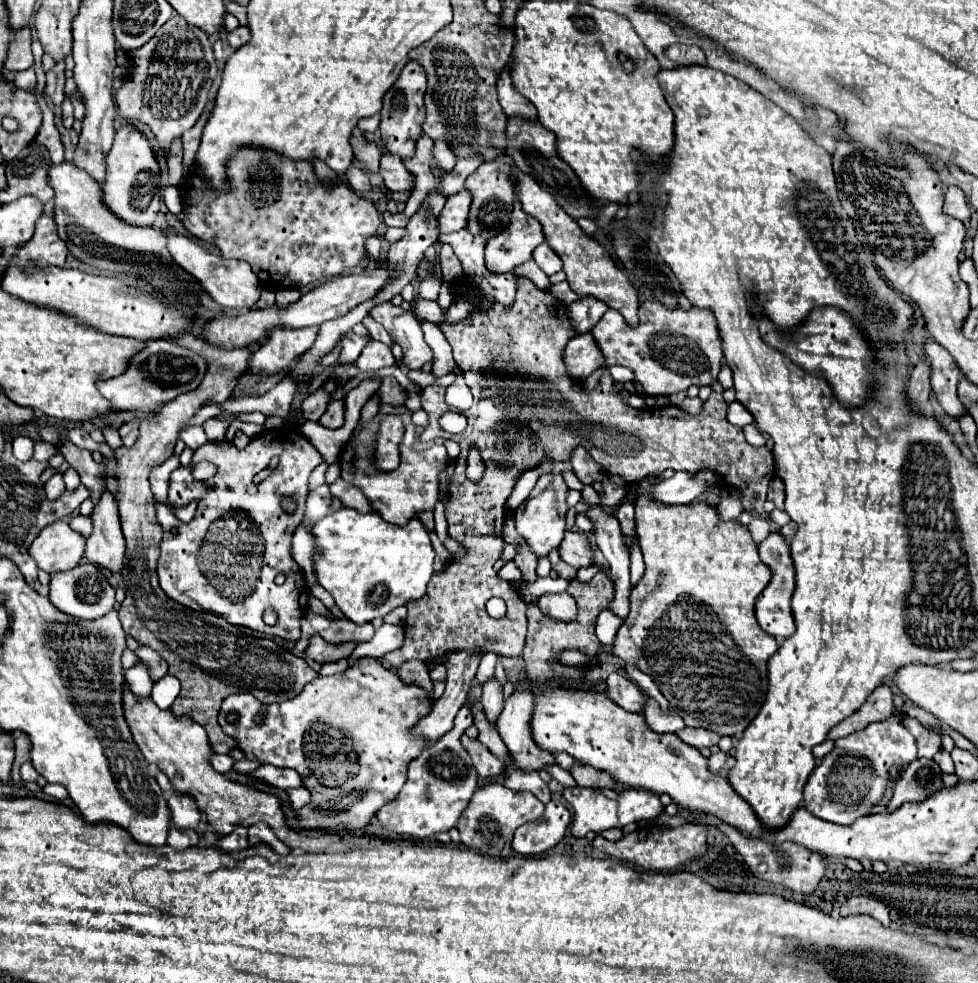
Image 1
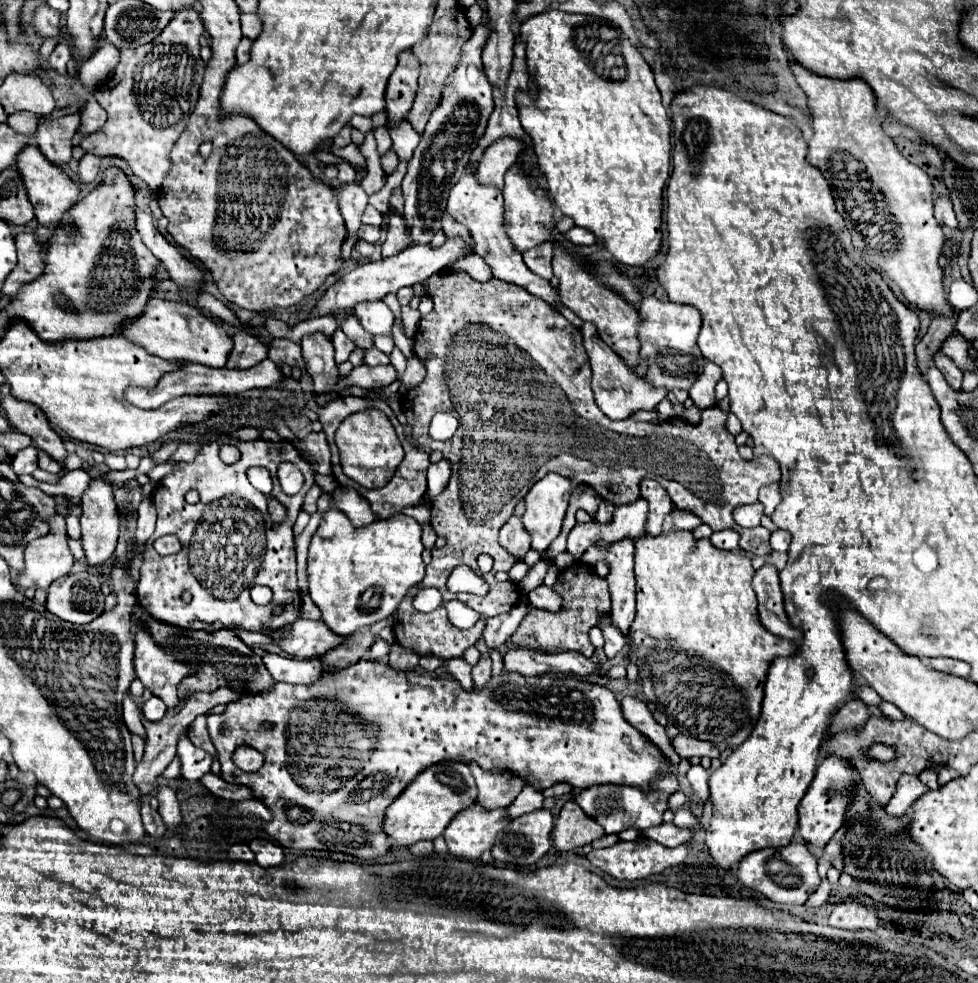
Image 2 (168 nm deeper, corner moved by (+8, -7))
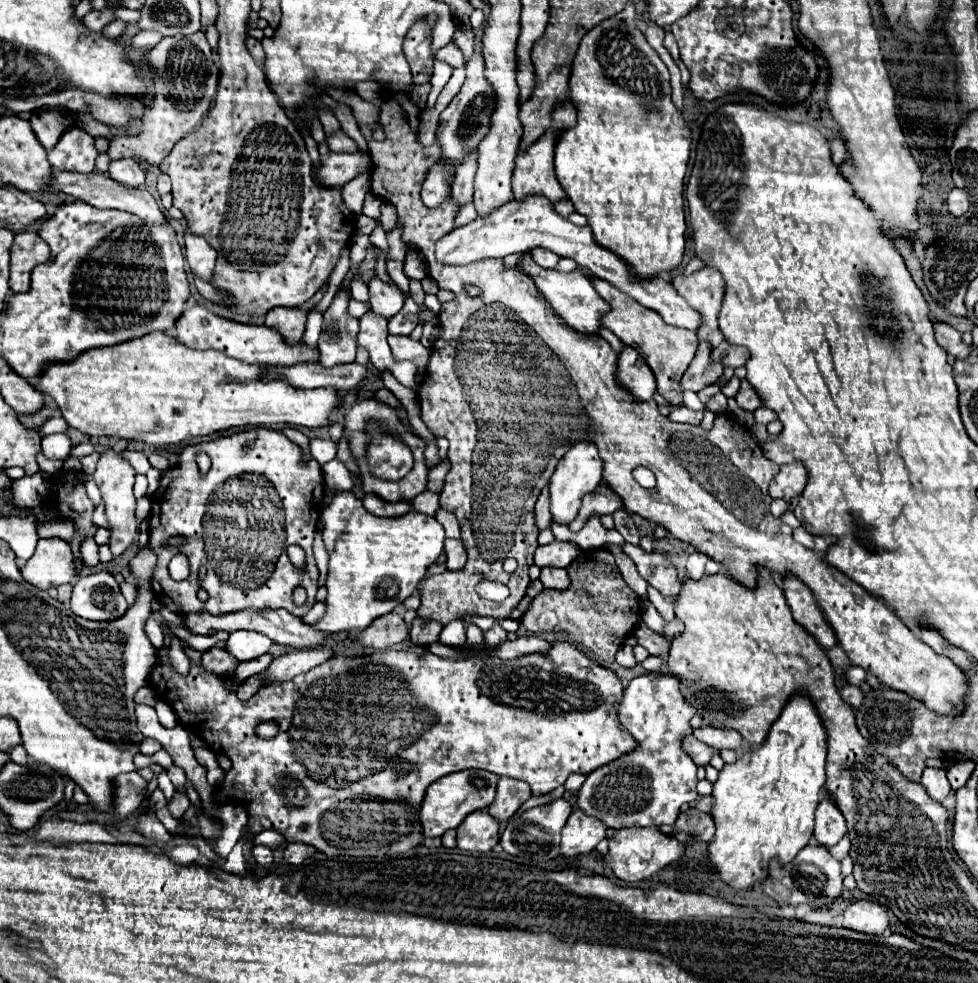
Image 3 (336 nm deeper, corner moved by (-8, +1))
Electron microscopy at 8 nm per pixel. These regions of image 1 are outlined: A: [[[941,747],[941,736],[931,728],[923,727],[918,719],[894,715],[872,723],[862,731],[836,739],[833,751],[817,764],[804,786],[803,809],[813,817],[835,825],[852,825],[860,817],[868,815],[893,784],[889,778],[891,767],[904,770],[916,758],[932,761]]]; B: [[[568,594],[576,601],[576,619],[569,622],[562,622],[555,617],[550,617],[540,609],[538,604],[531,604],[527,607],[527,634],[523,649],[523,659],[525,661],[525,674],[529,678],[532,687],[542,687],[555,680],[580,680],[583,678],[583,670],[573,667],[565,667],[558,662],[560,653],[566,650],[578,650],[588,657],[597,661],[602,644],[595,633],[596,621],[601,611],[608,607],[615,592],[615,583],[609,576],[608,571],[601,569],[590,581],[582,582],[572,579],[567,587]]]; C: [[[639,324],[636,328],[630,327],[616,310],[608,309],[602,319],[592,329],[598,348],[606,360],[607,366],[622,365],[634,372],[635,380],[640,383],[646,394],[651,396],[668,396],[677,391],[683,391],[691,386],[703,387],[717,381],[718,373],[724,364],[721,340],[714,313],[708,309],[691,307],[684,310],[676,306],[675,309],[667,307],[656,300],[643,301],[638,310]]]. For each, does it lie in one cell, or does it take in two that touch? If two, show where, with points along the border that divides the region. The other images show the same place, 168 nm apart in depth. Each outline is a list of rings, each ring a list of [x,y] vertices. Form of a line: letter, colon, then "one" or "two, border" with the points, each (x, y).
A: two, border (900, 718), (899, 722), (915, 740), (917, 757)
B: one
C: one

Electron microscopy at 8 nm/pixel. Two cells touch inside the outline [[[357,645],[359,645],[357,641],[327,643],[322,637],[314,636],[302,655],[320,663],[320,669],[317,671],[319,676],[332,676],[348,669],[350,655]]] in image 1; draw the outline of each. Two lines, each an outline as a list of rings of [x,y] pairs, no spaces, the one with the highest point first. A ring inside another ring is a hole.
[[[314,636],[302,655],[320,664],[341,661],[343,659],[349,660],[357,645],[359,645],[357,641],[337,644],[327,643],[323,641],[322,637]]]
[[[343,659],[341,661],[322,663],[317,673],[319,673],[319,676],[332,676],[343,673],[344,670],[348,669],[349,662],[349,660]]]

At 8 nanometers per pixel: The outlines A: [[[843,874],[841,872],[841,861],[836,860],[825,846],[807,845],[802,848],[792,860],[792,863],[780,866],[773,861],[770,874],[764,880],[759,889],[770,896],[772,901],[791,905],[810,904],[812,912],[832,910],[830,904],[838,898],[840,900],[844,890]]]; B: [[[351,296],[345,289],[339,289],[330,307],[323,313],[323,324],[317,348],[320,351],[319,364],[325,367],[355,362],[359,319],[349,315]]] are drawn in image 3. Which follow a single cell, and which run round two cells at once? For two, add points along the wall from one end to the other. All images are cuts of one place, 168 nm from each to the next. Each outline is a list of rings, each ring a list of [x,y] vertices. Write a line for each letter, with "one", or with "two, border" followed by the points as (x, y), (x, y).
A: one
B: one

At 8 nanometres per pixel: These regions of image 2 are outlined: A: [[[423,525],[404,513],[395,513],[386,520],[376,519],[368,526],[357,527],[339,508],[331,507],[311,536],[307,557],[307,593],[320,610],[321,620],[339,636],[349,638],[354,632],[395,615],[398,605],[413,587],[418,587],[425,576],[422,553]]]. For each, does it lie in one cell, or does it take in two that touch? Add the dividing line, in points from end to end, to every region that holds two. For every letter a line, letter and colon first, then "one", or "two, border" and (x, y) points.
A: one

